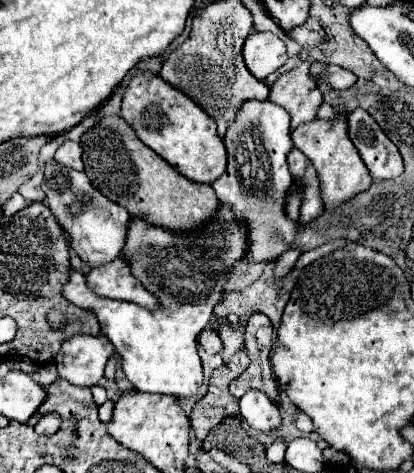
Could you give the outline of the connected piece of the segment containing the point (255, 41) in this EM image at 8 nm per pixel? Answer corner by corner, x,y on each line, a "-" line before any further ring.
253,32
247,36
243,46
243,58
247,70
259,78
265,80
271,72
279,70
287,60
287,50
281,38
269,32

